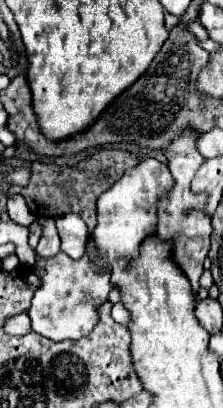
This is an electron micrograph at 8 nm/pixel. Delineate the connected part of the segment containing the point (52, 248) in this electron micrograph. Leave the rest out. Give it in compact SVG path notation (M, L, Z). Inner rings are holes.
M37 219L39 225L43 225L43 235L37 245L37 257L53 257L61 251L61 239L55 229L55 219Z

